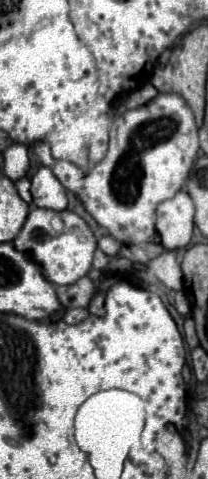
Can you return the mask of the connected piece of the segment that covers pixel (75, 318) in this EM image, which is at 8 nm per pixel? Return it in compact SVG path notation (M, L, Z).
M73 308L73 310L65 310L63 320L65 320L67 324L77 324L77 322L81 322L81 320L87 318L87 316L89 316L89 310L87 310L87 308Z

